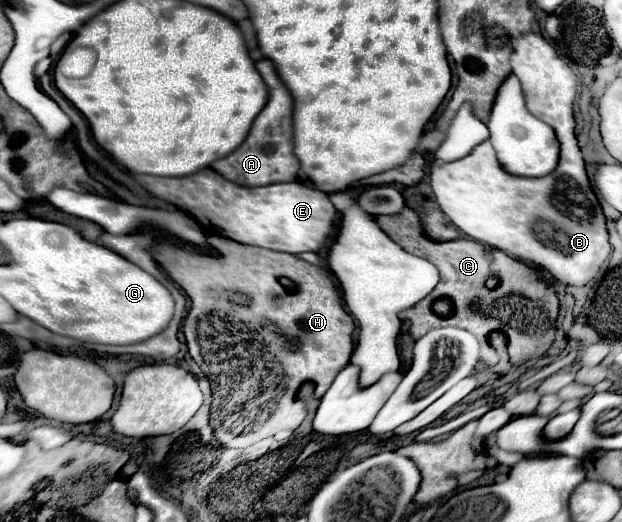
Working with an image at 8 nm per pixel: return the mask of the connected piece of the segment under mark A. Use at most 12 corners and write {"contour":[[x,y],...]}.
{"contour":[[269,59],[269,101],[211,167],[245,187],[295,181],[293,97]]}

